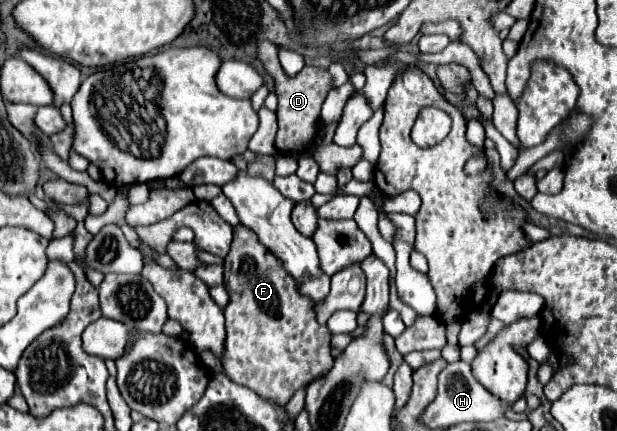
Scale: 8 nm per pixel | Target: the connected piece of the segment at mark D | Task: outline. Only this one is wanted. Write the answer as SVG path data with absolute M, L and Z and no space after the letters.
M264 40L258 44L258 60L262 62L266 74L274 80L274 94L278 96L278 134L276 134L276 150L278 154L292 154L296 148L310 146L318 136L318 120L320 120L320 108L324 104L326 94L332 90L332 76L326 68L316 66L304 66L296 76L288 76L280 62L278 62L278 48Z

